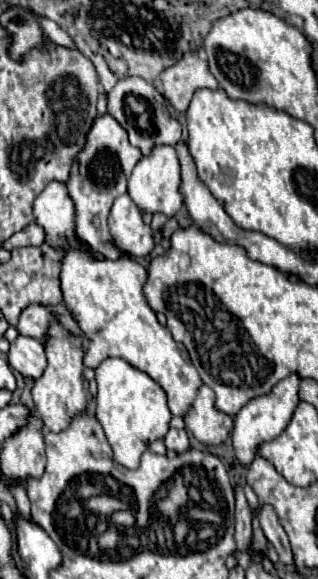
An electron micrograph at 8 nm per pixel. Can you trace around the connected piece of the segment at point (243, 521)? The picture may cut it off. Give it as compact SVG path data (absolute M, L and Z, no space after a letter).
M241 488L235 492L235 498L237 498L237 510L235 510L237 552L247 552L251 546L251 508L249 508Z

